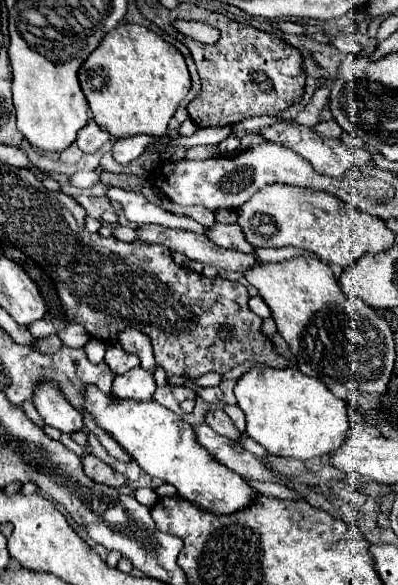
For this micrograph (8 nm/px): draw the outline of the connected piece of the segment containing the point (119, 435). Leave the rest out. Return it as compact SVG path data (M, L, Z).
M86 386L82 408L150 476L162 478L164 482L176 486L178 496L214 514L234 514L252 504L256 490L250 488L242 476L230 472L226 466L218 464L218 460L210 458L206 448L198 444L192 426L156 400L122 400L100 392L96 386Z

